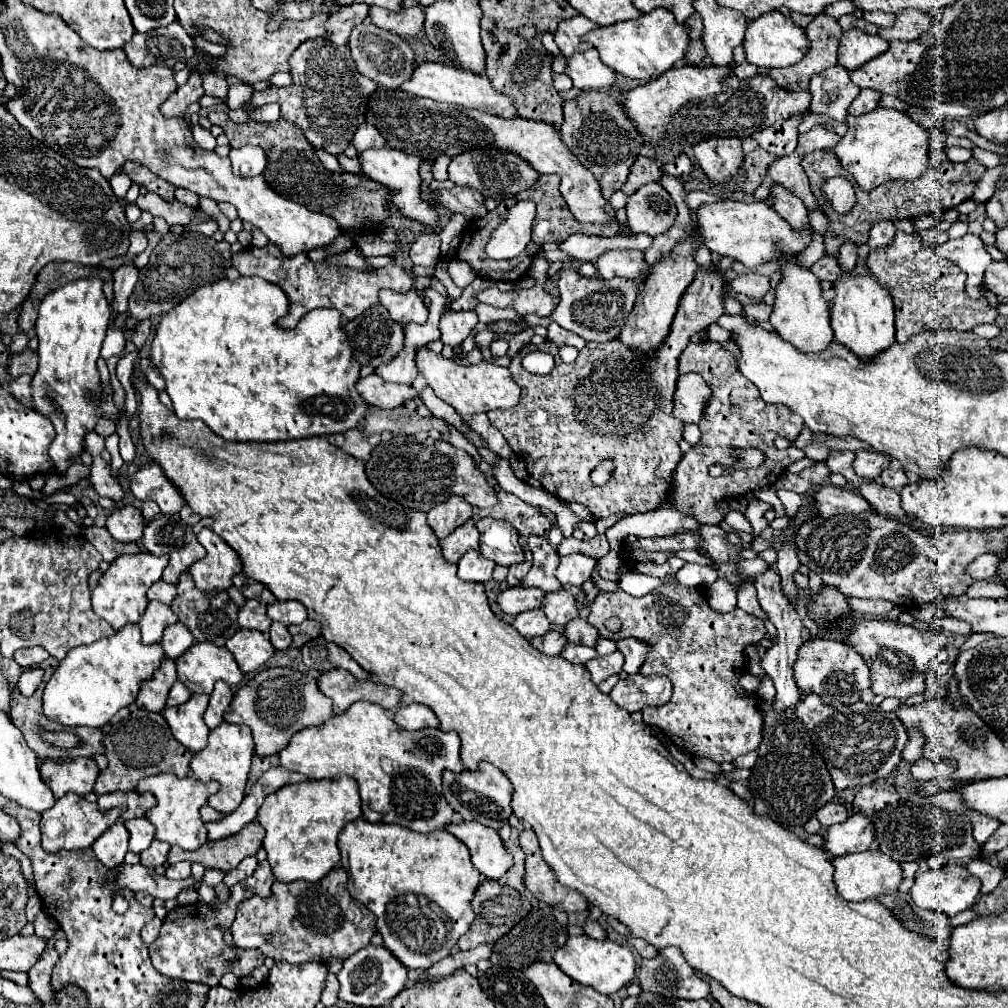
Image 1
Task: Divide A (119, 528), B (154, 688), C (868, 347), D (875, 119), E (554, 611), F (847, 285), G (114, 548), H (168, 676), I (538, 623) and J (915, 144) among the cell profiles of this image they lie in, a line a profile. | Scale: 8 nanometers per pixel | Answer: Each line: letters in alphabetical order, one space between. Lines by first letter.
A
B H
C F
D J
E
G
I

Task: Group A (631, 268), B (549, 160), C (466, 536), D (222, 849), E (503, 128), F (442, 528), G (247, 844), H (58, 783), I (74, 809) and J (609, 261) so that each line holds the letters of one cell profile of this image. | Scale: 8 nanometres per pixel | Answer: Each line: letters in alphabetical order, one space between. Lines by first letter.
A J
B E
C
D G
F
H
I

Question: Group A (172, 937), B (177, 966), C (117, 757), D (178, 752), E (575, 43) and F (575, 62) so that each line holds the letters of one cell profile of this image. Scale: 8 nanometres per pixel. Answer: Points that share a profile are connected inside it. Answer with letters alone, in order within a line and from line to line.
A B
C D
E
F

